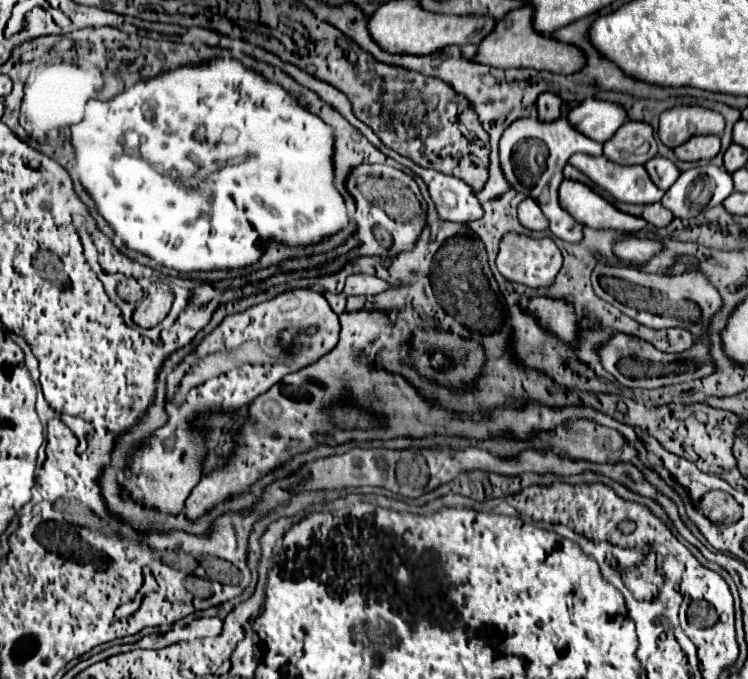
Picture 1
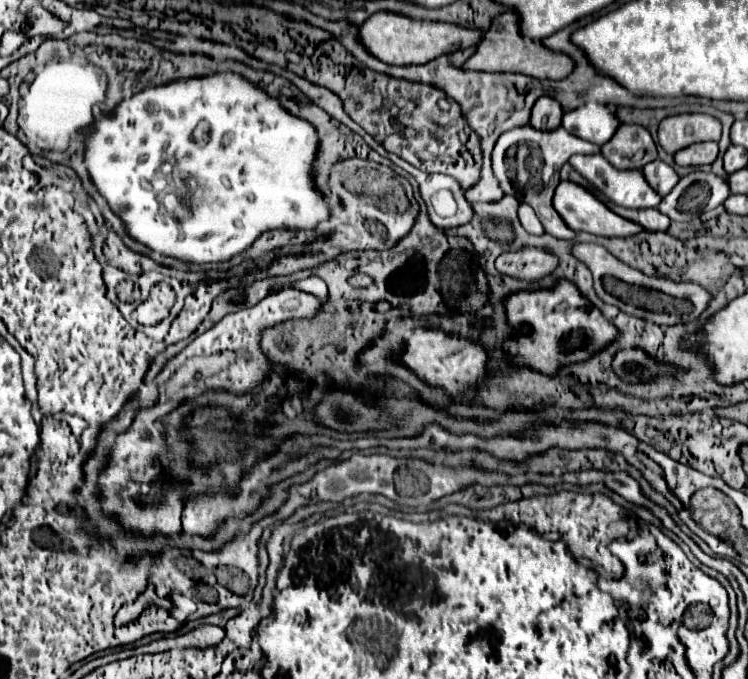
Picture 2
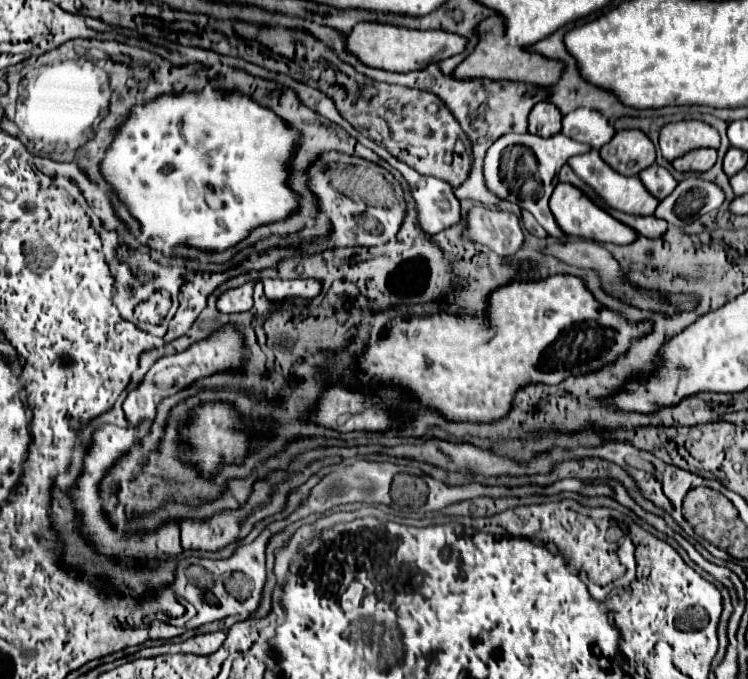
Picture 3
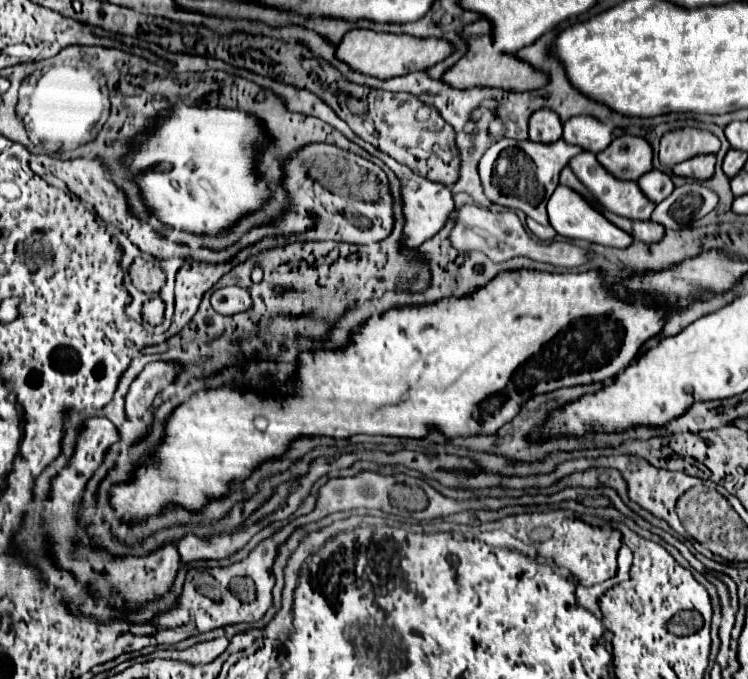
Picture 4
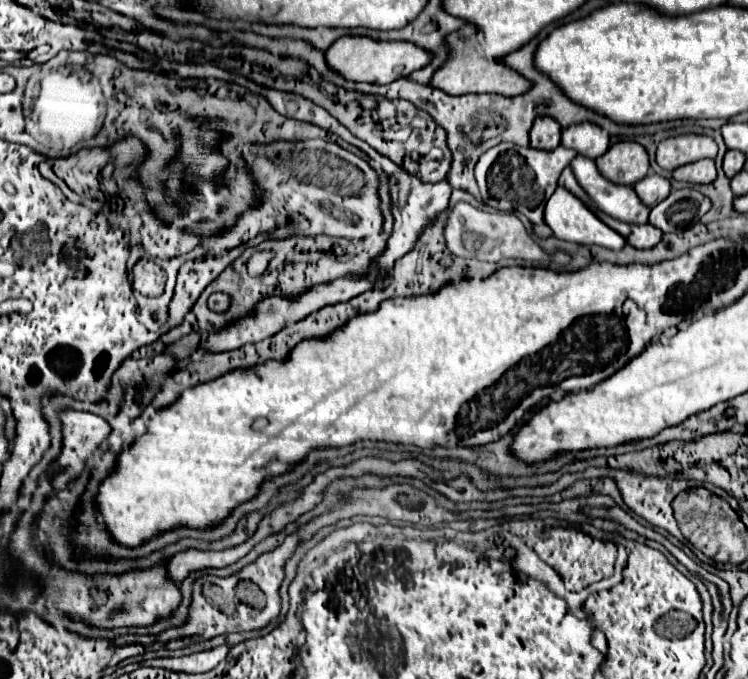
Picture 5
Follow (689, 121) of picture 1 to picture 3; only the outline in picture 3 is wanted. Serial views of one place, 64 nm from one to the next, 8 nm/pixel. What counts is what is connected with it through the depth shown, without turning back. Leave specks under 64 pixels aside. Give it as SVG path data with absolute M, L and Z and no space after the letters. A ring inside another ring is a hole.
M676 122L660 130L660 150L662 156L672 162L696 148L718 148L718 132L704 122Z

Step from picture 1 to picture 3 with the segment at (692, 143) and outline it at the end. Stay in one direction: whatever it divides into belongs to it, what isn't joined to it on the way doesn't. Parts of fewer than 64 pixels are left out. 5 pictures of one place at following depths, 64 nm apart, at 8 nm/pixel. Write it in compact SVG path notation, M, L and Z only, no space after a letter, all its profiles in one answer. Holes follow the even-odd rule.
M700 148L698 152L690 152L680 160L674 160L672 166L678 172L708 172L716 164L716 150Z

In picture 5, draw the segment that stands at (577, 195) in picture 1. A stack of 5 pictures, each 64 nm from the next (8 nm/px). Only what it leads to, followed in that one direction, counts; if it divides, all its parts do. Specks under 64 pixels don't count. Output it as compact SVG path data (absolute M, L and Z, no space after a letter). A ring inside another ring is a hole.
M558 188L546 202L544 222L556 238L576 244L596 244L610 250L624 248L624 240L616 236L604 222L600 222L574 194Z

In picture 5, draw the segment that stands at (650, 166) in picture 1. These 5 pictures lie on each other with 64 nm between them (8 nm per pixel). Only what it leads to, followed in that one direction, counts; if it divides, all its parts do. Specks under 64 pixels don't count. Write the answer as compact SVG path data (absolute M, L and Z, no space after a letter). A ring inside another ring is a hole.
M658 174L646 176L634 186L634 192L640 196L640 200L646 206L656 206L660 204L668 194L670 194L670 182Z

